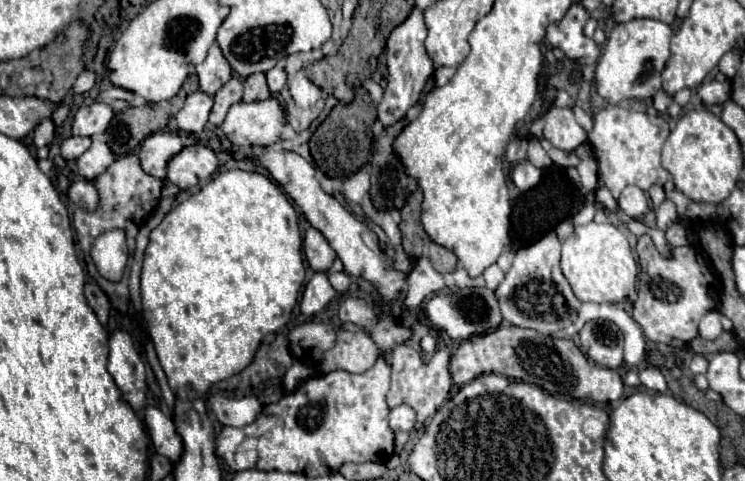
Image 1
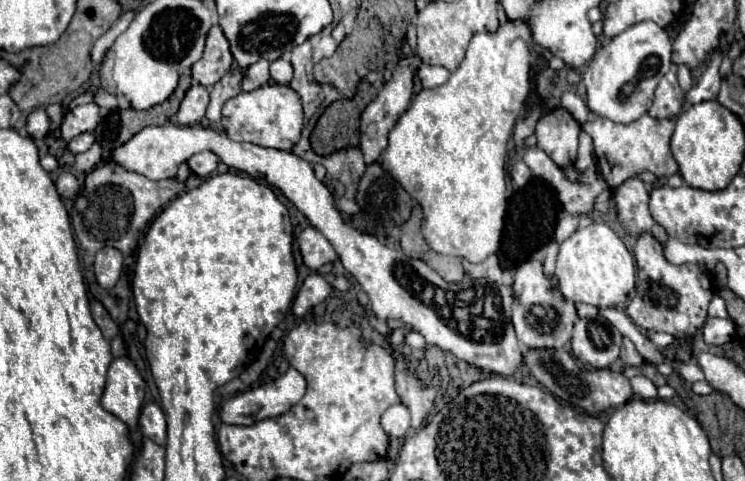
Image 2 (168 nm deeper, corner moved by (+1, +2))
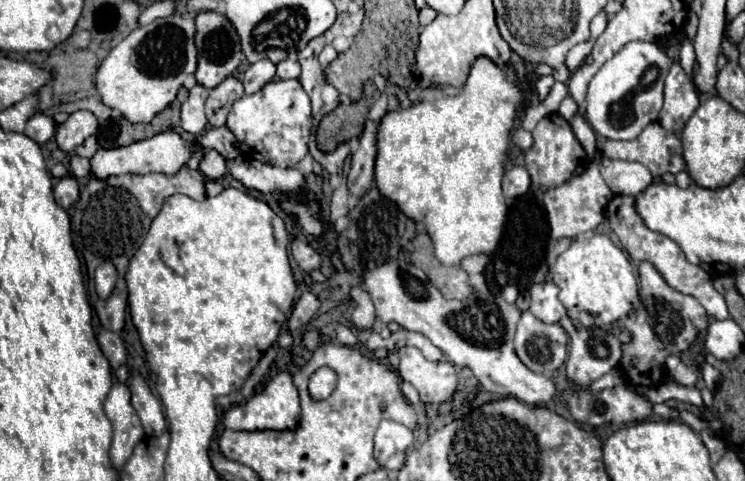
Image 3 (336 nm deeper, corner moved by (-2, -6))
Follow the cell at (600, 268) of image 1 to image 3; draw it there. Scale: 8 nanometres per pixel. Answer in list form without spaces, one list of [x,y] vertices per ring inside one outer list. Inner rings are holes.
[[[602,233],[578,237],[556,259],[550,275],[560,287],[558,299],[564,303],[568,315],[582,327],[608,327],[610,323],[629,315],[633,311],[634,301],[641,301],[638,281],[632,273],[628,255]]]

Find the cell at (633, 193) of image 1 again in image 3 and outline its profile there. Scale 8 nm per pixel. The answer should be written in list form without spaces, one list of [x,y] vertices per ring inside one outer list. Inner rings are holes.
[[[616,195],[616,197],[608,203],[608,221],[610,221],[612,231],[618,235],[622,247],[630,253],[632,259],[654,263],[654,267],[664,275],[664,279],[666,279],[672,287],[676,287],[678,291],[684,291],[686,295],[696,297],[696,299],[702,303],[702,307],[708,311],[710,317],[714,317],[714,319],[728,319],[726,301],[724,301],[724,297],[712,287],[712,277],[710,277],[702,267],[688,263],[688,259],[684,257],[682,249],[680,249],[670,237],[664,237],[662,233],[656,233],[656,231],[652,231],[652,229],[648,229],[648,227],[644,225],[642,217],[640,217],[638,211],[636,211],[636,199],[634,199],[634,197]]]

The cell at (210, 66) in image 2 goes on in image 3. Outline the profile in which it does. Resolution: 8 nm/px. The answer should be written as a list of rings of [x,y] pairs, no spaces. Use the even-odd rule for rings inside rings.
[[[202,11],[196,15],[196,47],[198,47],[198,69],[196,69],[196,81],[204,85],[206,89],[218,87],[226,77],[230,77],[236,67],[242,61],[240,51],[240,39],[236,35],[236,29],[224,19],[224,15]]]

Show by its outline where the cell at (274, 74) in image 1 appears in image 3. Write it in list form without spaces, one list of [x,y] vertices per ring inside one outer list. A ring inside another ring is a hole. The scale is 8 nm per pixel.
[[[284,59],[278,63],[278,79],[298,79],[300,65],[294,59]]]

